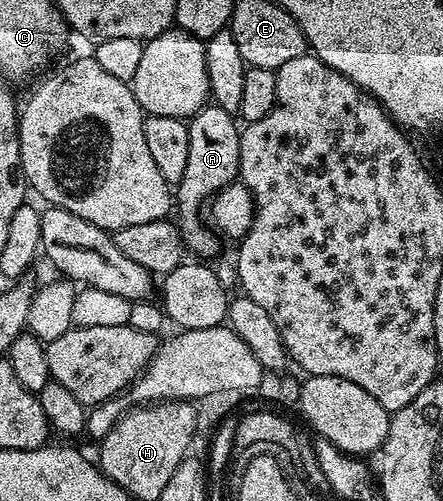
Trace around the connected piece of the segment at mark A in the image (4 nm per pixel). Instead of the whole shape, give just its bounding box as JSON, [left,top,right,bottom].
[176,102,240,258]

